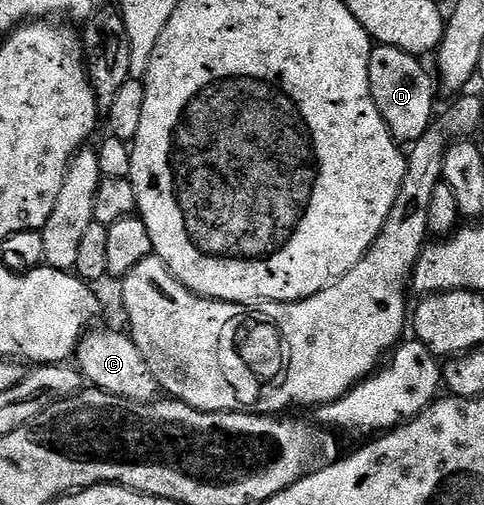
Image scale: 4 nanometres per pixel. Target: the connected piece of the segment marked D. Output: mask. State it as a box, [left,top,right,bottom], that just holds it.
[369,46,435,145]

